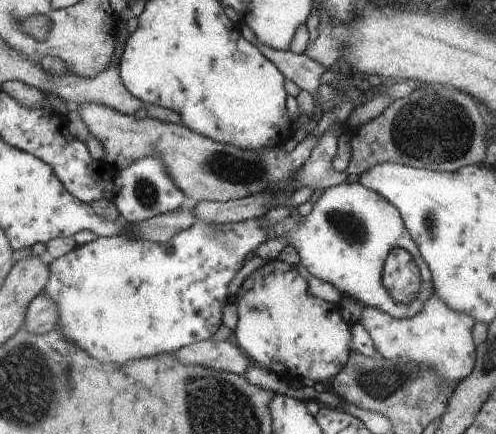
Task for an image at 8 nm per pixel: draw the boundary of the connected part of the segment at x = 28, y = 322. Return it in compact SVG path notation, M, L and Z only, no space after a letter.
M40 294L26 307L21 329L32 335L41 336L56 330L57 320L57 306L52 305L51 299Z

